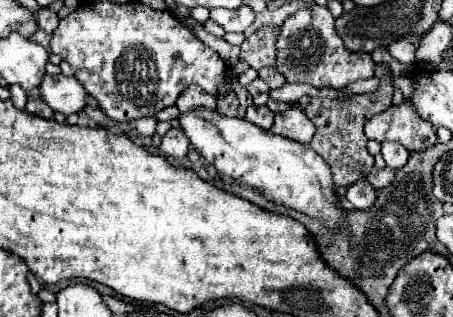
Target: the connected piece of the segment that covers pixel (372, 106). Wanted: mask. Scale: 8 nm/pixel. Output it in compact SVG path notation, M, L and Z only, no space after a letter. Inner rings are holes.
M391 76L381 78L381 86L373 94L361 94L347 100L329 100L329 98L311 98L305 114L315 124L317 132L311 140L311 148L327 162L337 186L347 186L349 182L361 180L373 168L373 156L367 152L367 136L363 134L363 124L367 118L387 110L391 106L393 86Z

